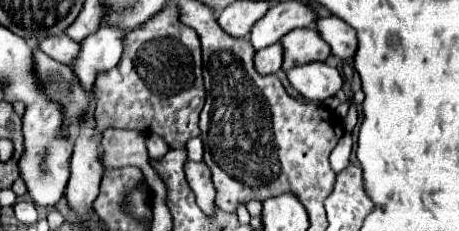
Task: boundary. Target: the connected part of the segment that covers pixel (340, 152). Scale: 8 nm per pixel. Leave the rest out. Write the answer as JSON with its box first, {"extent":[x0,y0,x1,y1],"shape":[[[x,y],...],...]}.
{"extent":[330,133,352,173],"shape":[[[346,133],[338,145],[334,147],[334,151],[330,153],[330,165],[336,173],[340,173],[346,165],[348,165],[348,159],[350,159],[350,151],[352,151],[352,137]]]}

